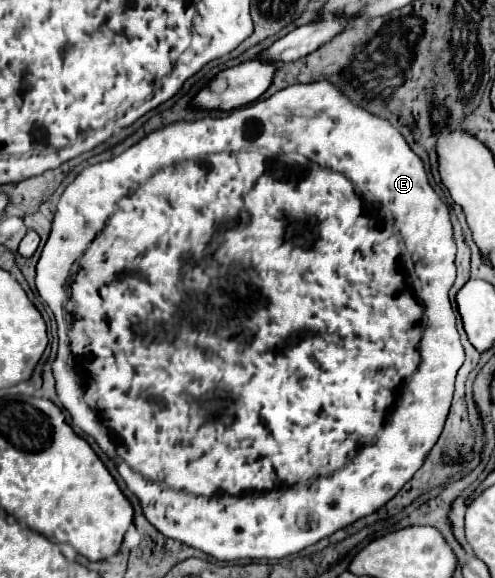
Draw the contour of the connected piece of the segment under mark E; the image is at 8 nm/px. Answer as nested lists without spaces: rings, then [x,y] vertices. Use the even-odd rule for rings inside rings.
[[[327,80],[288,86],[265,100],[237,108],[227,116],[169,124],[147,134],[123,154],[87,166],[61,194],[49,240],[37,262],[37,290],[53,310],[57,323],[59,349],[52,370],[58,399],[71,412],[73,422],[85,434],[93,436],[99,448],[115,460],[127,488],[139,498],[145,518],[163,536],[179,540],[217,560],[285,558],[381,508],[421,468],[427,452],[435,446],[451,406],[455,374],[465,360],[455,314],[449,304],[449,288],[455,282],[453,260],[455,240],[451,214],[429,186],[419,156],[407,146],[395,126],[385,118],[371,116],[366,109],[349,104],[349,100],[339,94],[339,88]],[[135,182],[141,184],[131,192]],[[307,224],[311,224],[317,234],[311,234]],[[131,384],[133,394],[127,394]]]

